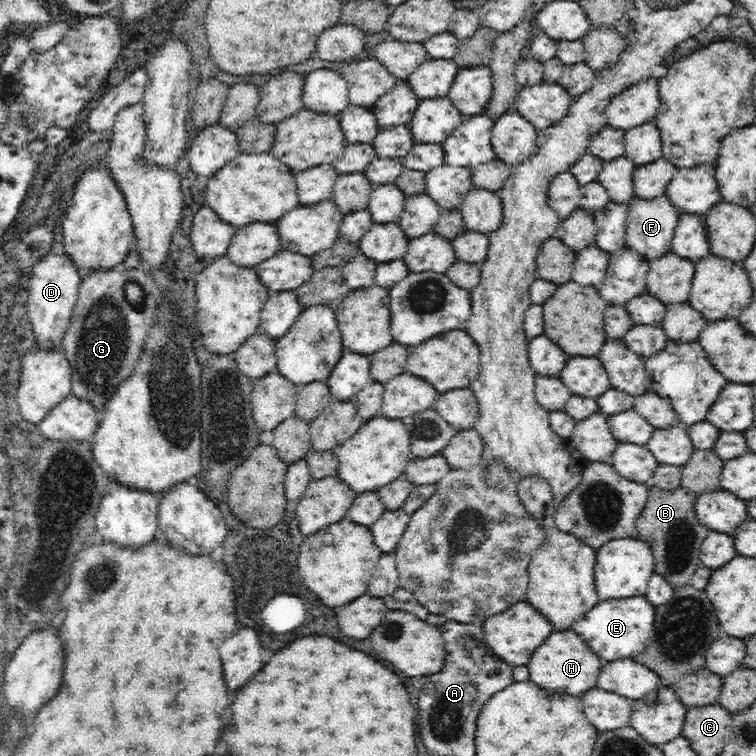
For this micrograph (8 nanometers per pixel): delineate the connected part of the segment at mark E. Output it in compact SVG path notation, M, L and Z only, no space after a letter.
M626 598L618 602L600 602L590 610L578 624L572 628L584 638L584 642L600 656L604 662L612 662L620 658L633 658L650 644L650 636L654 632L654 606L645 598Z

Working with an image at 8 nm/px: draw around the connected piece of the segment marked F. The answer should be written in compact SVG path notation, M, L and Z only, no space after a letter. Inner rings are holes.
M666 196L650 202L633 199L627 218L626 248L648 260L668 254L678 215Z

